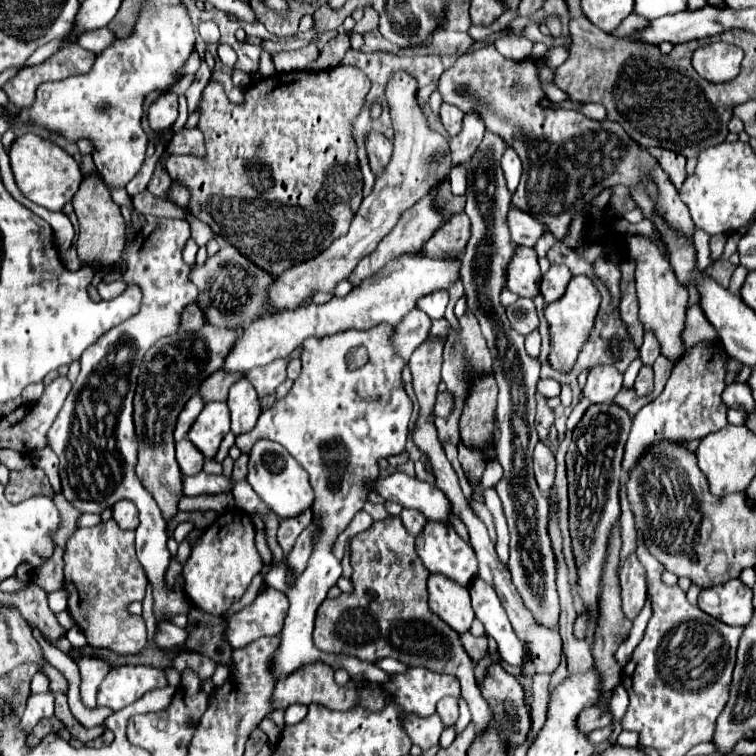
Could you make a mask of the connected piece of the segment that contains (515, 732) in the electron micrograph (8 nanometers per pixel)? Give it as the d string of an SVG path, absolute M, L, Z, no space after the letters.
M492 665L488 669L488 675L480 687L484 699L494 711L498 727L502 729L502 737L508 741L508 755L512 755L516 745L524 743L530 729L530 713L526 711L524 689L520 681L500 665Z

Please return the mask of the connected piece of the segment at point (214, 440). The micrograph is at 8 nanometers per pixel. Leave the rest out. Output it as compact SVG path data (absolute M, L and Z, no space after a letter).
M206 403L196 423L188 431L188 439L202 451L206 459L218 453L218 447L230 431L230 413L226 403Z

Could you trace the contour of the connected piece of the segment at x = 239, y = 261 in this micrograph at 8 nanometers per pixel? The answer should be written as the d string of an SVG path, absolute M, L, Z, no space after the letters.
M224 245L216 255L208 257L204 265L192 265L190 281L198 285L196 305L202 309L206 323L240 331L246 323L262 317L262 309L266 309L266 285L274 281L274 275L248 261L248 257L242 257L232 245Z

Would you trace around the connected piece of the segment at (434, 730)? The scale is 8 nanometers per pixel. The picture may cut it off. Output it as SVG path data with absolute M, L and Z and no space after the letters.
M402 713L402 725L404 725L410 741L424 751L438 745L440 733L444 729L444 723L440 721L440 717L424 717L422 719L422 717L404 715L404 713Z

